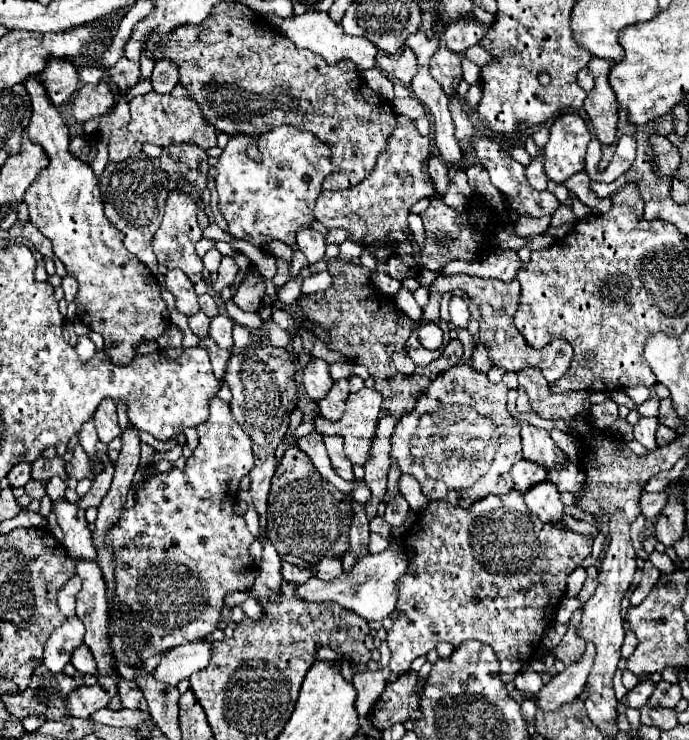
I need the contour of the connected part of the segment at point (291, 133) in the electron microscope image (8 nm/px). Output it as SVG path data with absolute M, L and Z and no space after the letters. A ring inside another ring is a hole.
M278 127L264 135L232 135L226 147L222 149L222 155L216 163L216 189L218 189L218 207L228 221L228 233L236 239L246 239L254 243L256 247L262 247L264 241L278 239L284 243L296 243L296 231L298 227L310 225L314 221L312 209L314 201L322 191L322 179L338 169L338 163L332 161L330 149L318 141L312 133L300 131L294 127ZM250 143L256 143L260 151L260 159L250 159L246 149Z

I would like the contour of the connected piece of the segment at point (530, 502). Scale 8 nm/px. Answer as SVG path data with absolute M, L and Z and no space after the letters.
M542 481L540 485L532 485L528 493L524 493L524 501L532 513L536 513L542 521L562 521L564 505L560 501L560 493L556 485L550 481Z

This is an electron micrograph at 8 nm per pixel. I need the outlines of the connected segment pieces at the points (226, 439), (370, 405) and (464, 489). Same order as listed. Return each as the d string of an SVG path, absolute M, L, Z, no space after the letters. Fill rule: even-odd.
M212 399L210 401L210 417L206 423L198 425L198 437L200 437L200 445L194 449L194 455L186 461L186 469L184 471L170 471L170 473L158 473L154 479L142 481L136 489L136 505L132 509L126 511L126 515L106 533L106 541L112 545L112 557L114 557L114 595L120 603L124 603L126 607L130 607L128 611L116 611L110 615L108 619L108 629L110 629L110 649L112 649L112 663L126 663L126 665L136 665L136 663L144 663L146 659L164 653L172 647L178 647L182 643L192 643L192 641L204 641L210 633L214 633L214 629L218 627L218 615L224 603L224 595L230 591L250 591L254 585L254 577L256 577L256 565L248 553L250 543L256 541L256 537L248 531L246 521L242 515L234 513L234 501L238 499L238 483L240 479L250 473L252 469L252 441L250 437L240 429L240 425L236 423L236 419L230 413L230 405L224 403L222 399Z
M360 389L348 395L346 411L340 421L328 421L324 415L314 417L316 433L342 435L346 441L346 453L352 463L364 465L370 455L372 437L378 423L382 395L376 389Z
M470 361L448 367L430 381L428 389L418 397L414 409L396 423L394 435L390 439L390 461L402 475L408 473L418 479L426 499L446 501L462 509L468 509L472 503L490 493L504 495L512 491L510 467L522 459L522 443L520 425L506 409L506 395L508 387L504 383L490 383L486 373L474 369Z

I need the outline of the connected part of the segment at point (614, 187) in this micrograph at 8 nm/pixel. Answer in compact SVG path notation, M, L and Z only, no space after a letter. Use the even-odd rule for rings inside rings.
M618 179L612 181L612 183L596 183L596 181L592 181L592 183L590 183L590 189L592 189L600 199L612 197L612 195L618 191Z

